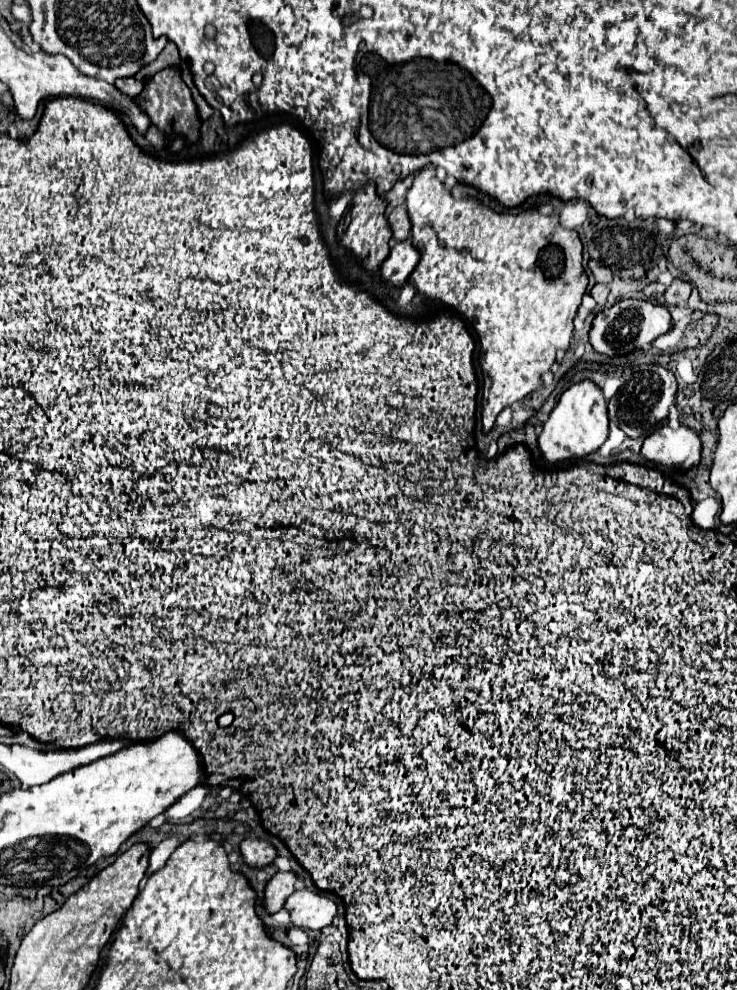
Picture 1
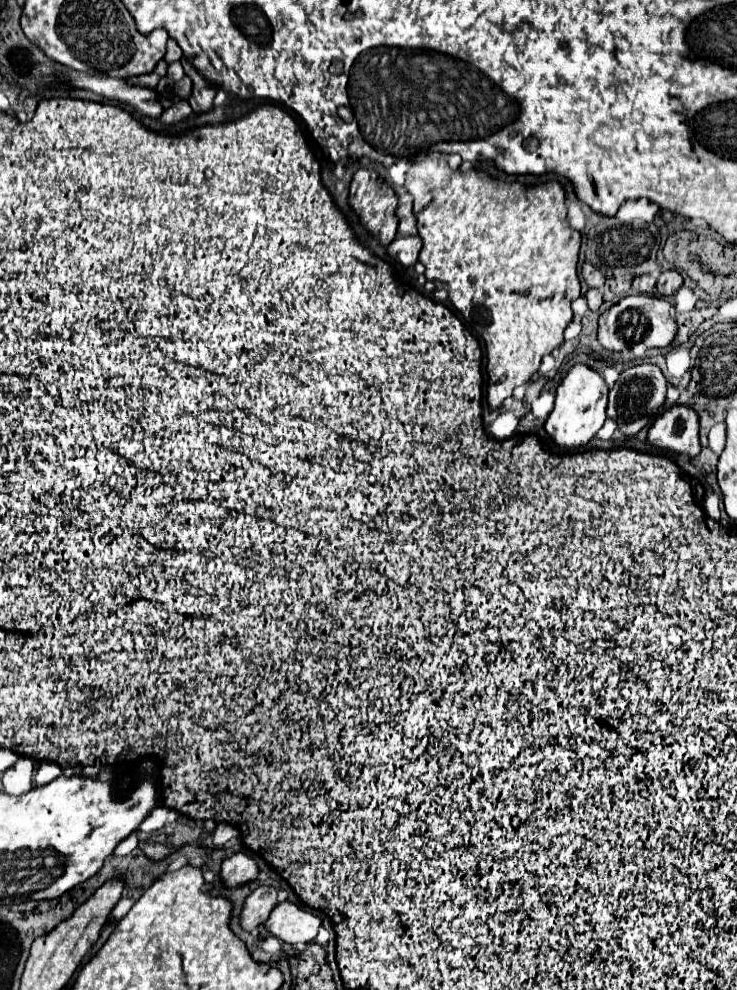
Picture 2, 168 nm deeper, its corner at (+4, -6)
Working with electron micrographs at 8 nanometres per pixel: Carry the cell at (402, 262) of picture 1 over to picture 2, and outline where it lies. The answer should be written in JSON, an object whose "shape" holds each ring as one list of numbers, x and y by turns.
{"shape":[[397,235,391,243,389,243,389,255,401,263,403,267,411,267,417,263,419,259,419,251,421,251,421,237,419,235,409,235,409,237,403,237,403,235]]}

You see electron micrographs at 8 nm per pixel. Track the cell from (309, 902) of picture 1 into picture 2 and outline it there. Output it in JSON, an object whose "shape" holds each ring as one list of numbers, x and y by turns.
{"shape":[[289,901,277,903,265,923,265,929,273,937,289,945,313,941,319,927,321,927,321,919,313,911,303,909]]}

